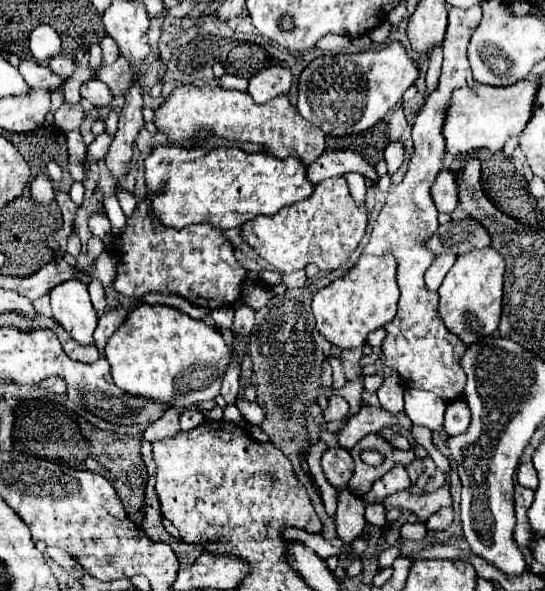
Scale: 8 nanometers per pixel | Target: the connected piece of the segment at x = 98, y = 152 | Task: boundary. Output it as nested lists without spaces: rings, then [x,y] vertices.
[[[100,134],[92,144],[88,144],[88,148],[86,148],[88,156],[92,156],[96,162],[104,160],[104,158],[106,158],[106,152],[108,152],[108,146],[110,146],[110,142],[112,142],[112,138],[110,138],[110,136]]]

